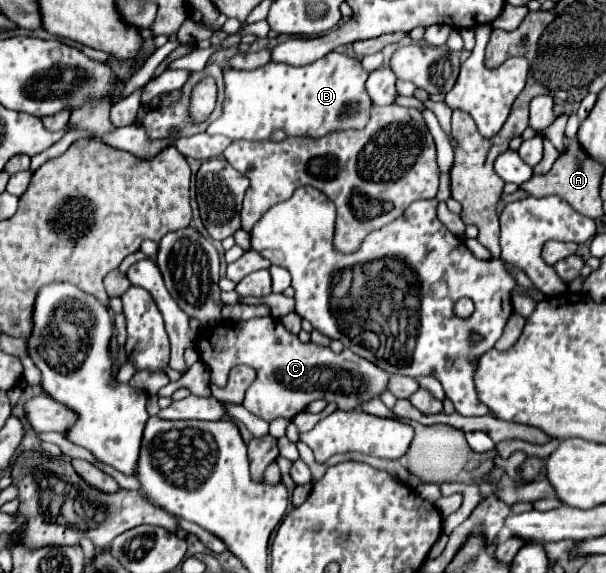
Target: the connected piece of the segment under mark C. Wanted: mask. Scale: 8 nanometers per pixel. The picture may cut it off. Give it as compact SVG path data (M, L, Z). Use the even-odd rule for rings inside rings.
M273 316L221 322L217 326L205 328L199 334L195 348L209 366L209 382L219 388L227 384L227 376L233 366L245 364L257 372L255 380L247 388L243 406L267 422L275 418L293 420L307 408L309 402L319 398L335 402L341 410L355 410L361 402L377 398L387 388L389 378L379 366L353 354L351 350L335 354L331 348L323 348L313 342L299 342L299 338ZM201 338L205 338L203 346Z

